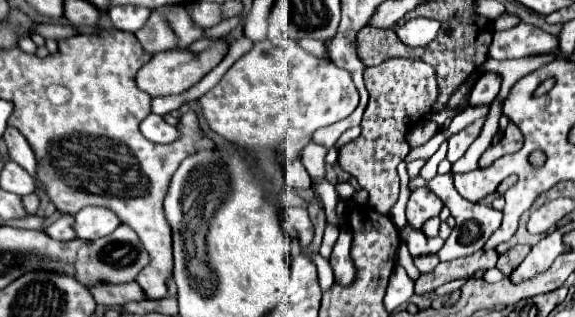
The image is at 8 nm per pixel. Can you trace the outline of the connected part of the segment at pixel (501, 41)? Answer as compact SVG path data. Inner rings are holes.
M521 22L509 30L493 34L489 56L491 58L523 58L527 54L553 52L557 48L559 48L557 36Z

